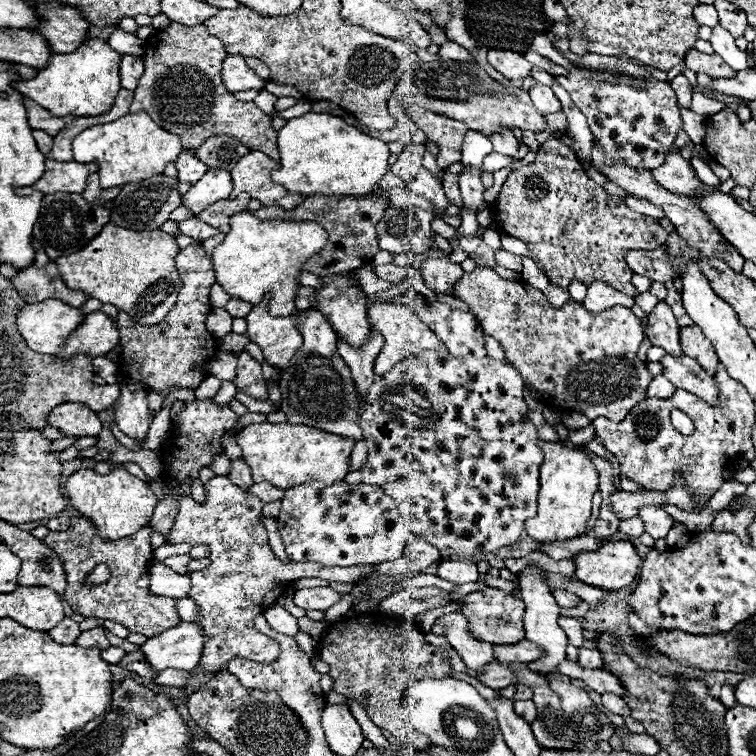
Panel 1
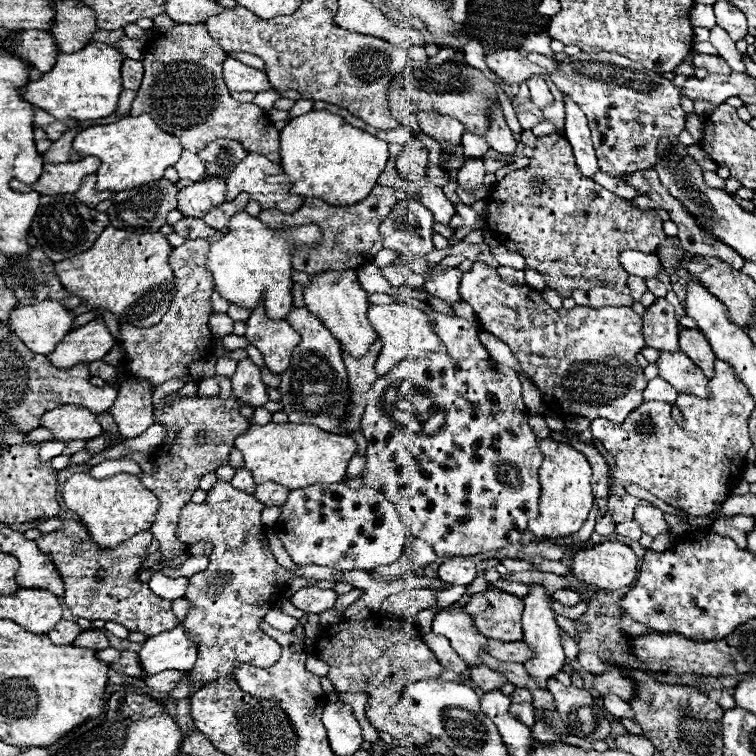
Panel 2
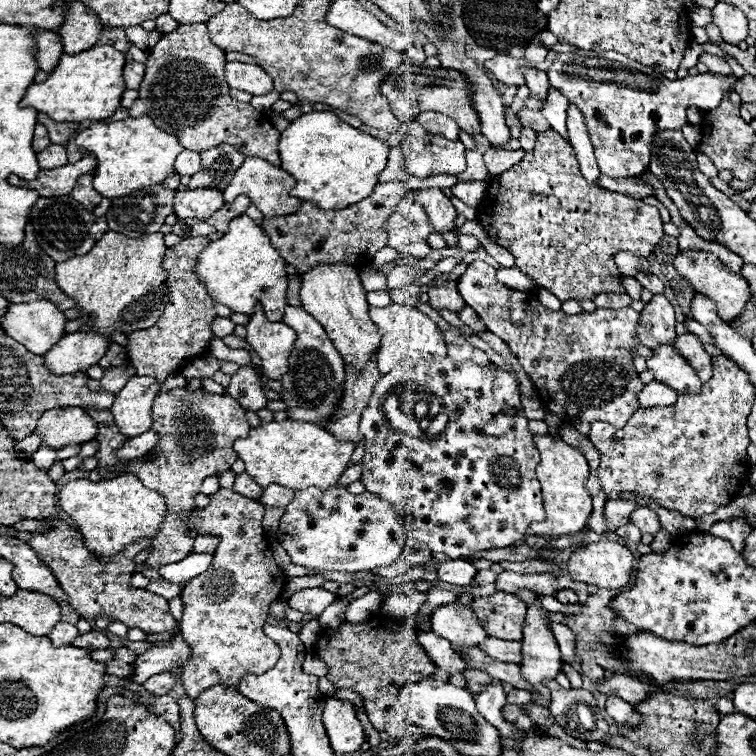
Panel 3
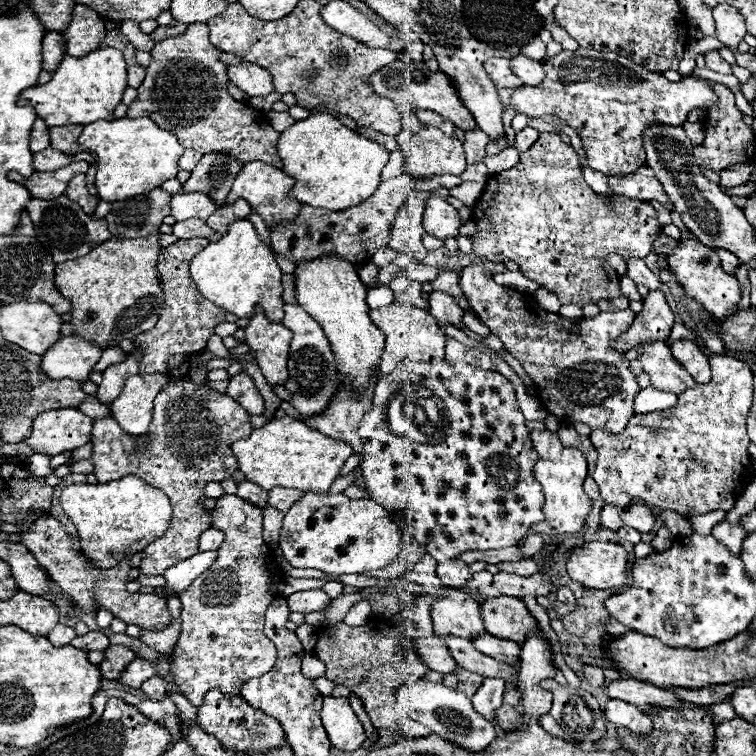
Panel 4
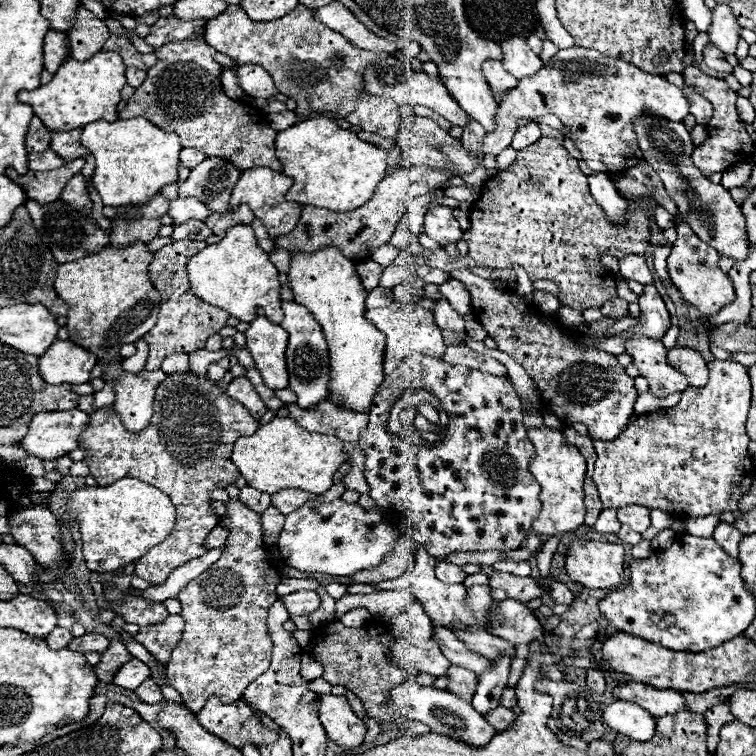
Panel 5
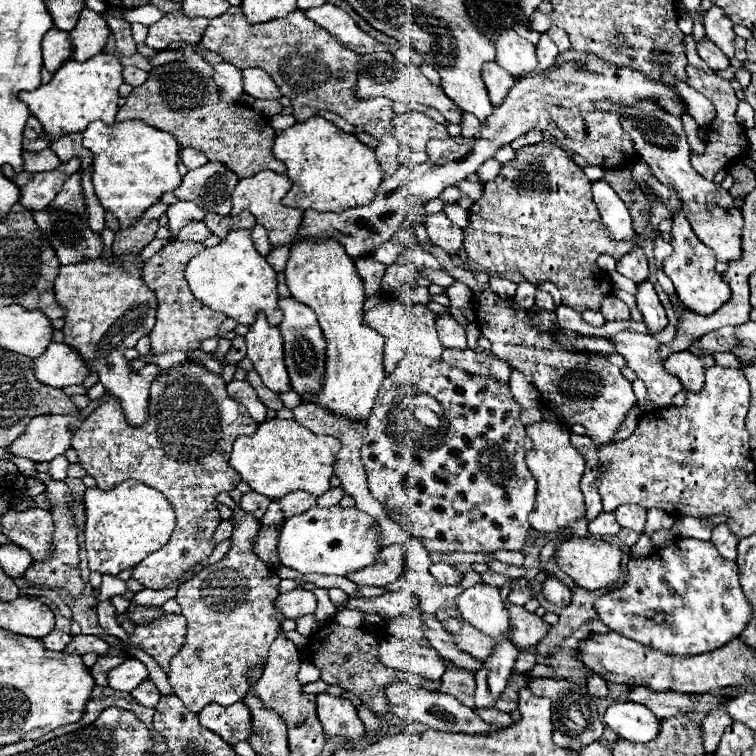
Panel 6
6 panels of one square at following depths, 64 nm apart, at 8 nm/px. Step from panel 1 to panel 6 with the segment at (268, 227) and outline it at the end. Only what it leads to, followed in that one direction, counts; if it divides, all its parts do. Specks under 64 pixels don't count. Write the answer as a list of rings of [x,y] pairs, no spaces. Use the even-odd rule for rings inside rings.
[[[232,230],[218,246],[210,246],[196,254],[186,266],[186,280],[192,294],[204,306],[224,312],[238,324],[252,324],[258,312],[264,312],[272,326],[282,322],[282,310],[278,308],[280,298],[276,294],[276,270],[254,248],[250,230]]]

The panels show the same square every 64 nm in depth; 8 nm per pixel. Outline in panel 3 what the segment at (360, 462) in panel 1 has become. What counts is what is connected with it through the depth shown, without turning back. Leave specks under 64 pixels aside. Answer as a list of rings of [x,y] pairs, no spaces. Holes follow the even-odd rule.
[[[358,462],[358,464],[352,464],[352,466],[348,466],[346,468],[346,474],[338,480],[338,484],[336,486],[348,486],[348,484],[352,484],[352,482],[358,482],[360,480],[360,470],[362,470],[362,464]]]

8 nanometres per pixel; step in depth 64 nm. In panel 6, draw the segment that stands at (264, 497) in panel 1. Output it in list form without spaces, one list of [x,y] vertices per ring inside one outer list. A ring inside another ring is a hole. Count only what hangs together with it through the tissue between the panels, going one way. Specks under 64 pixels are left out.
[[[296,490],[296,492],[288,492],[284,498],[276,500],[282,506],[282,512],[286,518],[294,516],[294,514],[302,514],[306,512],[310,506],[316,504],[316,496],[308,494],[304,490]]]

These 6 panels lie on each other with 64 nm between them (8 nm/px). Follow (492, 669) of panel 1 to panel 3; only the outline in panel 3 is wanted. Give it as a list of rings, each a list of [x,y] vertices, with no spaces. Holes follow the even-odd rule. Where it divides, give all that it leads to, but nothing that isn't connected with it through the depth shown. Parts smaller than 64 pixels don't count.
[[[464,670],[464,676],[466,676],[466,688],[472,692],[472,694],[478,694],[480,690],[484,690],[484,686],[488,686],[488,682],[494,682],[490,674],[484,674],[482,670]]]

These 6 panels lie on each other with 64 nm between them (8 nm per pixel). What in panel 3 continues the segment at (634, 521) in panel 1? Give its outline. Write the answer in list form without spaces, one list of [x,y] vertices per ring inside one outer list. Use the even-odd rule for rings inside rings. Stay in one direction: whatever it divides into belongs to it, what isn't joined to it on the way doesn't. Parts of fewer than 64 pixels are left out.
[[[632,522],[616,528],[616,534],[626,538],[626,540],[632,540],[632,542],[640,542],[640,530],[636,526],[632,526]]]

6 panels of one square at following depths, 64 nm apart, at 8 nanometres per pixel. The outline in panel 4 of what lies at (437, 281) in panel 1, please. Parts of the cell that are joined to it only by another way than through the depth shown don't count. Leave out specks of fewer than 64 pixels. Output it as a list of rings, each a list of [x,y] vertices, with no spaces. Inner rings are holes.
[[[432,290],[428,302],[430,302],[430,314],[436,316],[438,322],[444,322],[444,324],[462,322],[464,310],[458,306],[454,296],[450,296],[446,292],[440,292],[440,290]]]

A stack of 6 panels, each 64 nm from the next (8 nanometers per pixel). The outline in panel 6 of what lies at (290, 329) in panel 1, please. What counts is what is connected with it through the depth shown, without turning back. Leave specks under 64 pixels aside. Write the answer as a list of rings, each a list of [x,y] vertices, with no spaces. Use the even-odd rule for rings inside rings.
[[[258,314],[256,322],[244,336],[248,344],[248,358],[258,370],[262,382],[276,394],[290,390],[290,378],[284,366],[282,334],[278,326],[270,326],[264,314]]]

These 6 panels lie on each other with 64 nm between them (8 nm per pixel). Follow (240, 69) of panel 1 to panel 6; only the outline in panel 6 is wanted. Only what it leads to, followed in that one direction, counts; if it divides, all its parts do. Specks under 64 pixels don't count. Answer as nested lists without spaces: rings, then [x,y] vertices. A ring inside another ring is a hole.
[[[244,68],[242,82],[244,82],[244,92],[258,100],[274,100],[280,96],[278,86],[262,68]]]

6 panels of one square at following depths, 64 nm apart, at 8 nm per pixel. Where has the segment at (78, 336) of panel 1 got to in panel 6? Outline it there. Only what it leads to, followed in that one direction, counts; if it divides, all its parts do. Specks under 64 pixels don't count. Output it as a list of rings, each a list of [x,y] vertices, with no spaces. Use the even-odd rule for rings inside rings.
[[[52,342],[42,356],[34,360],[36,378],[52,388],[84,384],[90,370],[86,362],[68,344]]]

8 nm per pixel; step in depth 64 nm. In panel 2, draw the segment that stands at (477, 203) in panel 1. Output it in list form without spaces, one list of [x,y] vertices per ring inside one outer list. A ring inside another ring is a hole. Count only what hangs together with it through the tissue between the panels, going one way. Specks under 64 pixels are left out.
[[[470,160],[464,162],[464,166],[458,172],[458,184],[464,190],[478,190],[482,188],[482,180],[484,180],[484,166],[482,160]]]

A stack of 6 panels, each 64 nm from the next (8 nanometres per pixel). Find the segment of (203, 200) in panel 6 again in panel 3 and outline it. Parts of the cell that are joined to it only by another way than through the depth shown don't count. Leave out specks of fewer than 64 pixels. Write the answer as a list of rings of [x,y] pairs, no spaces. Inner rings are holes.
[[[220,144],[210,150],[204,150],[200,154],[202,158],[202,172],[200,176],[190,180],[188,188],[200,188],[200,186],[214,186],[218,190],[224,190],[228,186],[228,180],[232,180],[232,174],[242,166],[244,154],[240,154],[230,144]]]

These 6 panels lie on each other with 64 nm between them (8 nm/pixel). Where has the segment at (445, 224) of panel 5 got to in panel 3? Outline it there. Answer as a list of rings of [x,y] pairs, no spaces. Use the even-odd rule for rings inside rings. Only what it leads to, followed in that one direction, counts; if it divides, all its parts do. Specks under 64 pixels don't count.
[[[440,188],[416,190],[414,196],[424,206],[424,210],[428,212],[428,218],[430,218],[430,224],[432,224],[434,232],[442,234],[446,230],[454,230],[454,218],[458,216],[458,212],[452,206],[450,198],[442,194]]]

